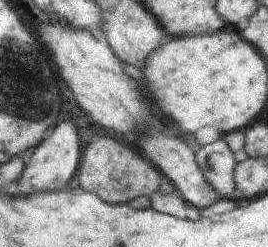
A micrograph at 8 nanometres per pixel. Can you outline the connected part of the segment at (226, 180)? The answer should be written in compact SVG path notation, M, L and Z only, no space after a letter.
M224 138L202 146L195 153L196 163L204 179L212 185L222 199L230 199L236 191L236 159Z

